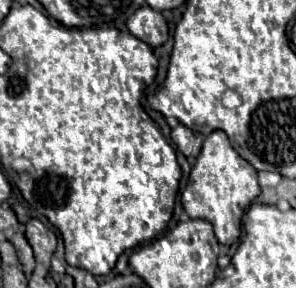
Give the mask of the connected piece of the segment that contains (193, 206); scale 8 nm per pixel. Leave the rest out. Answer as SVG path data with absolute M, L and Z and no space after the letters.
M211 132L197 156L197 162L189 174L189 182L185 192L181 194L181 204L191 218L203 218L213 224L215 236L219 244L231 246L239 240L241 234L241 218L249 204L259 196L261 188L257 184L257 172L243 160L227 140L225 132Z

